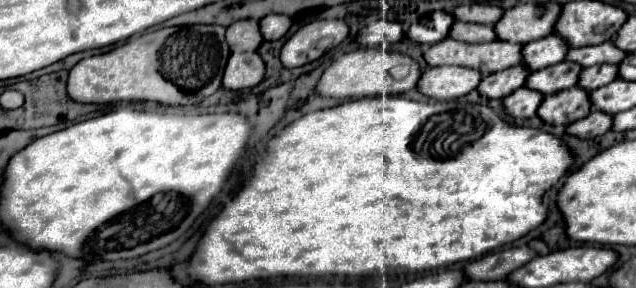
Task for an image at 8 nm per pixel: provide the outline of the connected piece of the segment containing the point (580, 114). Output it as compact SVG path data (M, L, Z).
M575 86L569 90L561 90L557 94L545 96L537 114L549 124L573 124L579 118L585 118L591 112L589 92Z

